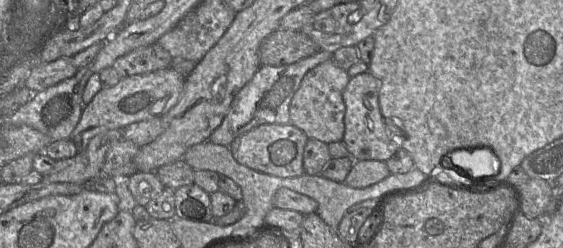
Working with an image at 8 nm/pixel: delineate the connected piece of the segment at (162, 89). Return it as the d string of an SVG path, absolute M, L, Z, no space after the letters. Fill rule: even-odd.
M173 67L158 71L122 77L114 86L103 87L94 98L84 106L80 120L74 128L70 140L79 151L97 134L124 129L126 126L154 117L165 116L179 101L185 85L185 77Z

